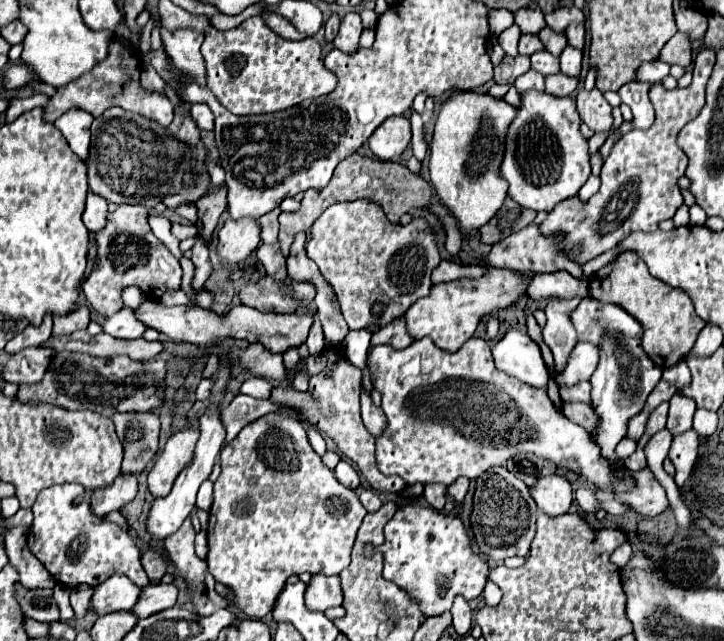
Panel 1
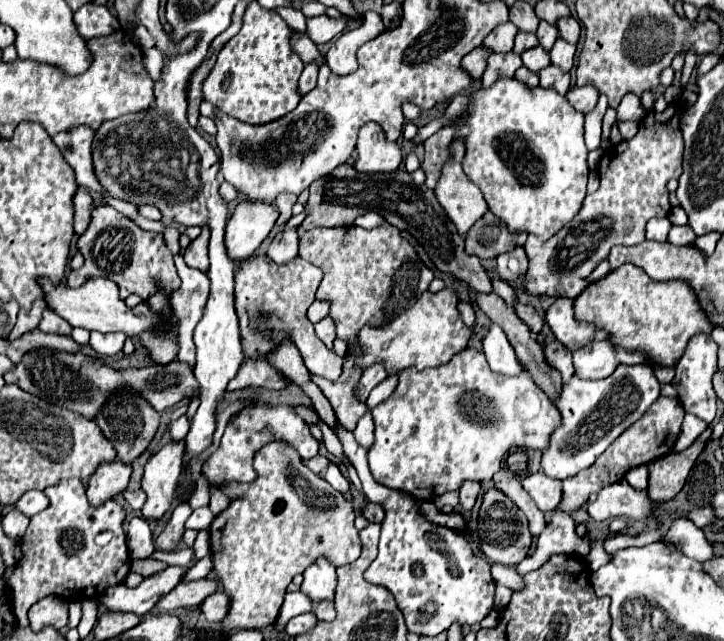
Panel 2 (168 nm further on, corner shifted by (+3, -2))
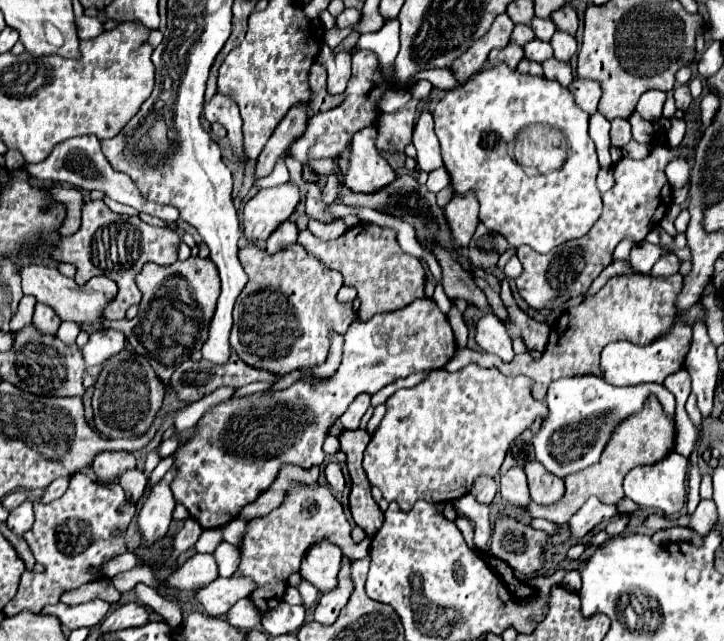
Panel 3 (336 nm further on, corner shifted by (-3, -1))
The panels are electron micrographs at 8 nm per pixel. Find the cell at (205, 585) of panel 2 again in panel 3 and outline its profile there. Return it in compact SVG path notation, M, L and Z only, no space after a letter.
M236 574L232 578L216 578L212 584L198 590L196 598L204 606L208 616L222 616L238 600L248 598L252 594L252 588L256 588L256 584L252 584L252 580Z

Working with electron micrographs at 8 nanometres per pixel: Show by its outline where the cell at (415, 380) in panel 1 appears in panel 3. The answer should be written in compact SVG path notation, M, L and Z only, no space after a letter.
M468 364L458 372L434 370L430 376L414 388L394 392L386 402L386 416L378 430L372 434L364 450L364 472L372 486L380 488L386 502L398 502L402 510L408 510L418 500L432 504L452 502L470 492L472 482L478 476L496 476L510 442L520 436L536 416L546 418L548 408L544 402L532 400L532 380L526 376L504 376L496 368L480 368Z

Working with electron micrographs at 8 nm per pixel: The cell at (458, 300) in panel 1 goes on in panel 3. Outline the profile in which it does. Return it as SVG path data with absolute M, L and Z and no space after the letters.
M420 298L412 302L408 308L376 314L368 322L356 320L348 332L344 334L344 354L342 364L334 372L334 376L326 380L312 382L296 382L286 390L276 392L258 392L242 398L230 398L226 402L210 408L194 428L184 432L174 432L180 440L178 450L174 452L174 468L176 476L172 480L172 494L178 504L184 504L204 530L220 528L234 520L240 510L256 500L260 492L266 492L276 480L280 468L284 464L296 464L300 468L320 466L326 458L322 452L322 442L330 430L330 426L346 412L352 400L358 394L376 394L384 386L392 384L398 378L406 378L414 372L430 372L440 370L456 352L454 332L450 328L448 318L438 310L434 300Z

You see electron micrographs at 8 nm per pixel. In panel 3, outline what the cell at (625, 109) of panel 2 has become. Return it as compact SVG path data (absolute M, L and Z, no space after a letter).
M622 118L612 120L610 140L612 140L612 146L616 146L616 148L620 148L620 150L632 140L632 132L630 132L630 124L628 124L628 120L622 120Z

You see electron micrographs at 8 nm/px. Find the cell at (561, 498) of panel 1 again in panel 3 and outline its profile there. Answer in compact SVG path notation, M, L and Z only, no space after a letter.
M526 462L524 472L528 476L530 498L536 504L556 504L564 496L564 480L550 472L544 472L544 466L540 462Z

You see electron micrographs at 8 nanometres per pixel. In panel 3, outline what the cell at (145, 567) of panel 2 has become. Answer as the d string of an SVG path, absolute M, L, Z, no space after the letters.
M189 517L185 522L183 529L175 536L173 555L172 558L168 560L168 564L174 562L176 556L179 556L182 552L186 551L190 546L194 546L203 531L198 522L193 518Z

